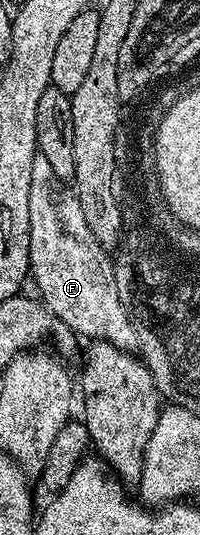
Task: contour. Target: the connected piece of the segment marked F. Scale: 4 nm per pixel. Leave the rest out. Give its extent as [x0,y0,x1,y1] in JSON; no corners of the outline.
[28,154,132,344]

